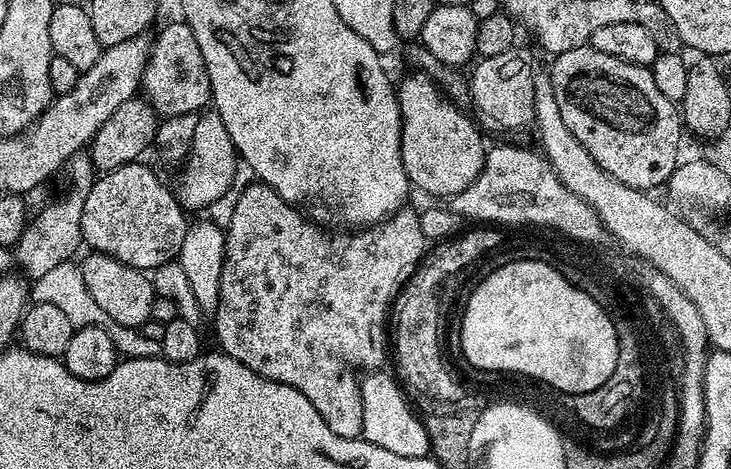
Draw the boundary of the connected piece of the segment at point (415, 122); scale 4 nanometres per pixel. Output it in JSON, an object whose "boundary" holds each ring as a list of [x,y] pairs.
{"boundary":[[[419,75],[406,77],[396,88],[400,103],[402,162],[413,189],[421,188],[432,196],[451,198],[478,178],[484,168],[486,143],[480,137],[481,129],[474,122],[472,125],[471,120],[440,93],[443,91],[432,78]]]}

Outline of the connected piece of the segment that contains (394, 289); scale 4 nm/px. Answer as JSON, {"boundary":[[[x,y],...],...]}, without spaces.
{"boundary":[[[252,182],[252,185],[236,200],[236,213],[232,221],[226,224],[224,238],[224,269],[221,274],[220,291],[218,299],[220,305],[216,308],[216,336],[220,339],[223,355],[232,357],[239,364],[244,364],[252,372],[264,377],[265,380],[277,380],[279,384],[290,386],[298,390],[322,414],[326,426],[334,434],[347,440],[357,439],[362,433],[362,398],[360,385],[356,372],[376,370],[381,367],[384,360],[384,323],[389,323],[390,309],[393,307],[396,296],[410,277],[416,273],[416,268],[426,255],[426,241],[422,234],[419,215],[405,206],[399,212],[388,217],[383,224],[373,226],[367,230],[357,231],[349,240],[343,240],[343,235],[329,234],[321,225],[313,222],[307,215],[304,216],[295,204],[287,204],[276,191],[266,184]]]}

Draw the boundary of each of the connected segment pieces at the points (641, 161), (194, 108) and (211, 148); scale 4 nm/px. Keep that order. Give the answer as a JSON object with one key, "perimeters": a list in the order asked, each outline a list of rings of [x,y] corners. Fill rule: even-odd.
{"perimeters":[[[[590,46],[567,50],[565,53],[557,55],[551,62],[550,75],[552,78],[552,86],[554,88],[554,98],[558,100],[558,111],[562,114],[562,122],[566,122],[566,130],[570,130],[570,134],[574,134],[574,138],[578,138],[578,142],[590,154],[590,158],[594,158],[594,162],[598,162],[598,166],[606,174],[610,174],[613,180],[622,182],[631,188],[637,188],[639,192],[648,192],[659,186],[667,185],[668,180],[672,177],[680,156],[680,132],[682,133],[682,116],[678,111],[677,105],[670,98],[664,97],[658,91],[658,86],[654,86],[654,78],[651,71],[643,64],[631,64],[630,62],[622,62],[618,58],[610,58],[610,54],[602,54],[598,50],[594,50]]],[[[187,22],[168,24],[152,40],[152,53],[144,71],[142,92],[157,117],[190,116],[200,114],[209,107],[212,99],[210,74],[198,50],[198,42],[192,37]]],[[[215,110],[205,111],[196,121],[192,149],[182,165],[184,173],[180,176],[180,185],[175,185],[174,188],[180,204],[188,210],[208,208],[215,200],[222,199],[236,176],[236,164],[238,165],[238,153],[230,134],[226,134],[222,118]]]]}

